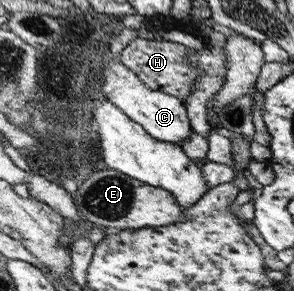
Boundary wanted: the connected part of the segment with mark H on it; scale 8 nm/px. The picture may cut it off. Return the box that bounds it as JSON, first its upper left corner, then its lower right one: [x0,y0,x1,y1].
[119,37,199,101]

